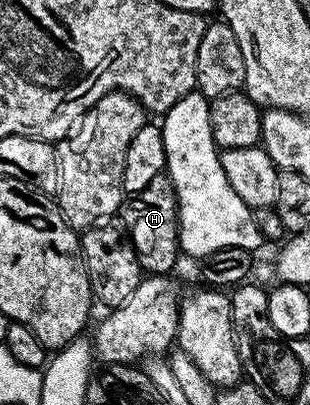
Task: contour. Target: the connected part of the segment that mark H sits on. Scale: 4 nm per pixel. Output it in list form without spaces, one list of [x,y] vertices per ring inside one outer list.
[[[167,173],[154,176],[142,192],[131,195],[122,207],[122,225],[128,231],[128,238],[134,244],[140,261],[141,271],[152,276],[168,276],[176,266],[176,257],[181,257],[179,244],[179,204],[176,201],[175,186]]]

